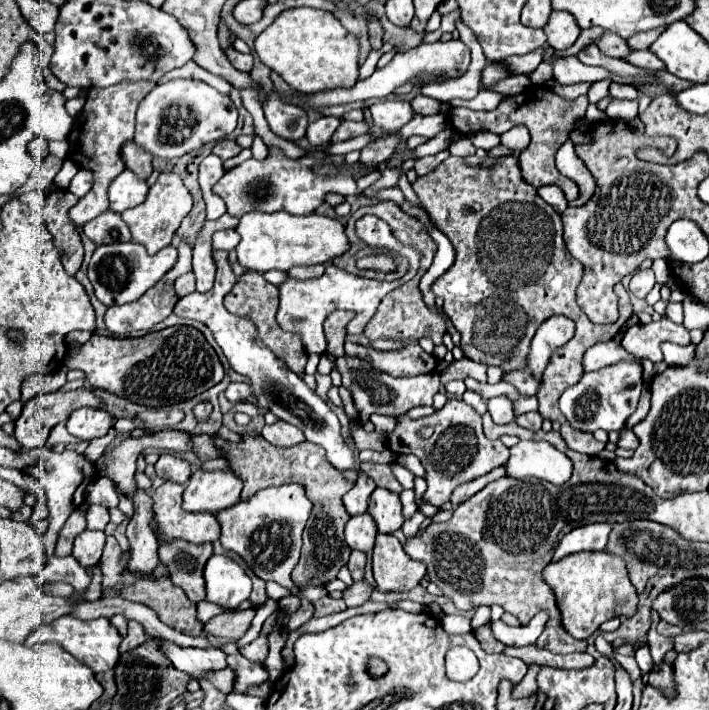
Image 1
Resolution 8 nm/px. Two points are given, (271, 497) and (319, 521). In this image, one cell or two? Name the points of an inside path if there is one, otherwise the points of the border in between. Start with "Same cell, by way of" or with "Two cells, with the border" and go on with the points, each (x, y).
Two cells, with the border (244, 501), (249, 500), (256, 492), (264, 488), (291, 483), (301, 484), (305, 488), (306, 496), (313, 504), (310, 519), (303, 531), (302, 544)

